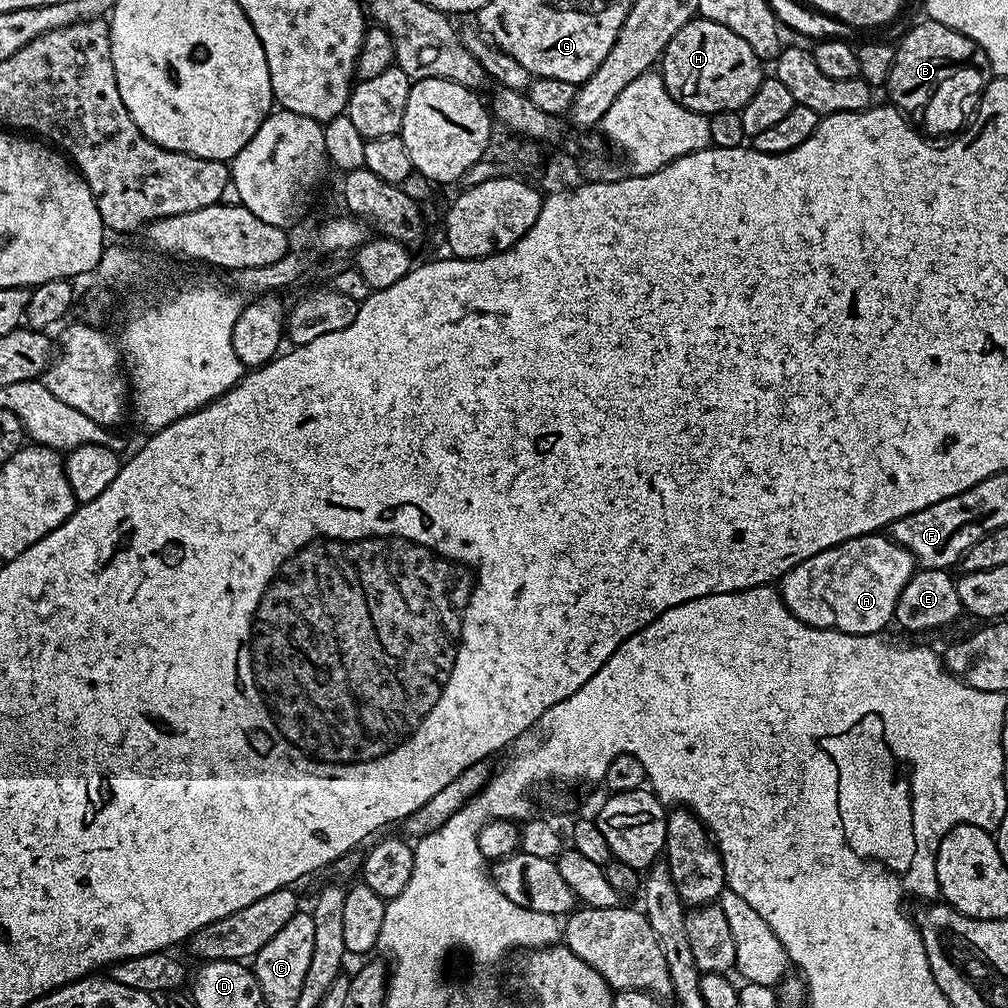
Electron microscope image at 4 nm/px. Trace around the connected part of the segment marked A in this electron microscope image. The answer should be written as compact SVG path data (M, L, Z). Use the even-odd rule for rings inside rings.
M873 534L859 536L853 540L842 542L833 548L814 554L814 558L806 558L806 562L798 562L778 581L778 591L785 606L792 611L794 618L806 622L815 628L833 628L839 632L849 632L855 636L875 636L883 633L884 627L893 623L898 598L910 582L918 565L915 558L902 545L893 542L891 535Z

